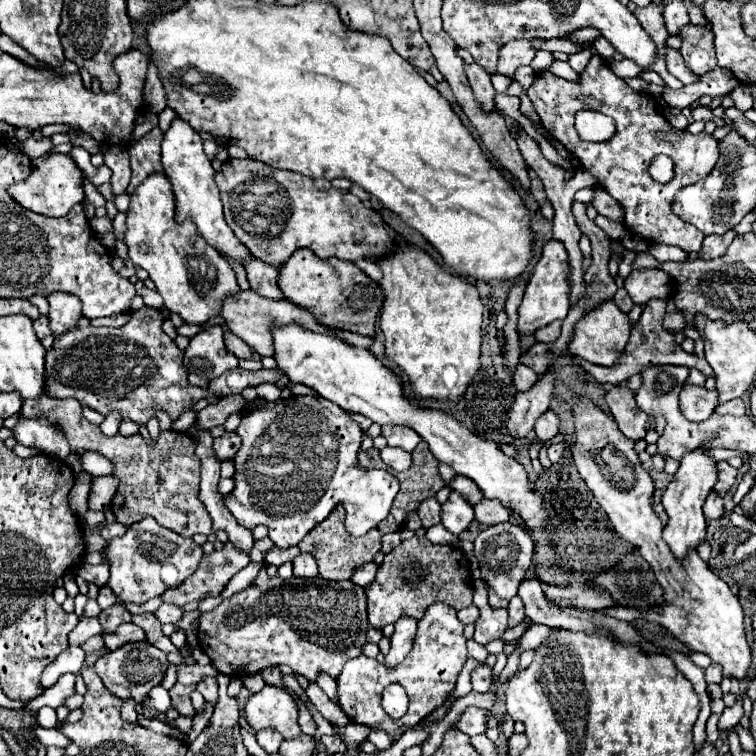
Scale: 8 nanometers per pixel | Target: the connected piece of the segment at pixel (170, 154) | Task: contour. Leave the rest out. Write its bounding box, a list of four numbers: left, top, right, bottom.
[162,118,254,266]

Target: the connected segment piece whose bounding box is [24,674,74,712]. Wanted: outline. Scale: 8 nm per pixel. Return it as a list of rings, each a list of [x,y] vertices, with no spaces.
[[[64,674],[64,676],[60,676],[60,680],[58,680],[54,686],[50,686],[48,690],[44,690],[42,696],[38,696],[36,700],[24,704],[24,710],[28,710],[28,712],[38,712],[44,704],[48,704],[48,706],[52,706],[52,708],[58,708],[58,706],[62,706],[72,694],[74,694],[74,674]]]

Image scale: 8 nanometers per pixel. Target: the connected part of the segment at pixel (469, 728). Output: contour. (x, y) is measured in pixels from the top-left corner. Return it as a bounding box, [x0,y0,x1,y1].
[458,708,490,736]

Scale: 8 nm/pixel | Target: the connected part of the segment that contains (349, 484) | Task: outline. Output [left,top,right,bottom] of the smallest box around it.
[224,396,400,548]

